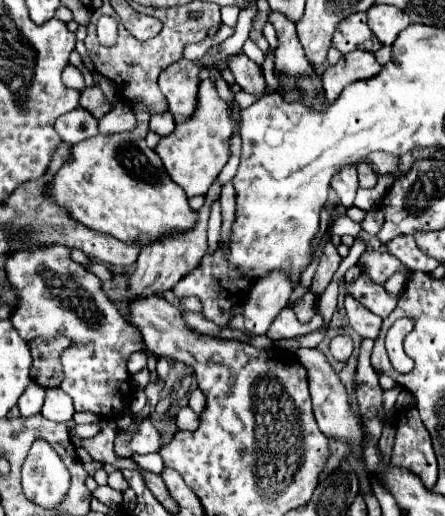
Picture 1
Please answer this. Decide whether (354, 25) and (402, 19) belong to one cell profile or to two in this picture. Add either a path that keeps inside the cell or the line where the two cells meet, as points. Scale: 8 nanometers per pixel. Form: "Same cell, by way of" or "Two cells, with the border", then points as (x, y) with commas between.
Two cells, with the border (366, 13), (366, 19), (368, 20), (369, 28), (371, 28), (373, 34), (377, 36), (377, 38), (382, 42), (382, 45)

